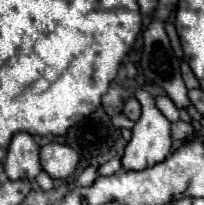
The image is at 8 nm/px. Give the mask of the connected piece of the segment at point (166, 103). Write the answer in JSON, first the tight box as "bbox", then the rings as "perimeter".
{"bbox":[154,96,178,122],"perimeter":[[[154,96],[154,102],[156,102],[156,108],[170,120],[170,122],[176,122],[178,120],[178,108],[172,104],[172,100],[168,96]]]}

